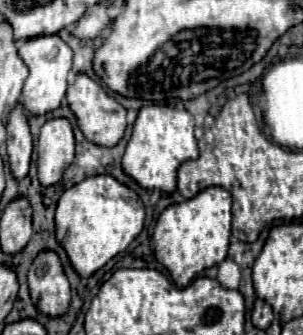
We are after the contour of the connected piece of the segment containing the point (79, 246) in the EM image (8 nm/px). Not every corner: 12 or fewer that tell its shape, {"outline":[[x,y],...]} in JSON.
{"outline":[[111,175],[67,189],[57,239],[81,277],[141,233],[139,195]]}

